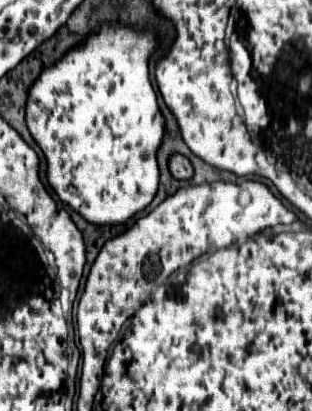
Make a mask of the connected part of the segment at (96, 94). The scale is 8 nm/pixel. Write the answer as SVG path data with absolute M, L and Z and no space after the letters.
M103 26L97 36L91 36L85 44L81 44L81 46L73 48L71 52L67 52L55 66L45 68L41 72L41 76L37 78L37 82L29 90L27 126L29 126L29 132L35 138L35 142L45 152L47 180L53 186L55 194L61 198L61 202L65 202L67 206L77 210L83 218L87 218L93 224L121 224L121 222L127 222L131 216L135 216L145 206L149 206L149 202L153 200L153 196L157 192L159 168L157 168L155 154L157 154L157 148L159 148L161 138L163 138L163 116L157 108L157 96L151 88L149 68L147 68L147 60L149 60L149 54L153 52L153 48L155 48L155 36L151 32L135 32L135 30L129 30L129 28L123 28L123 26Z

